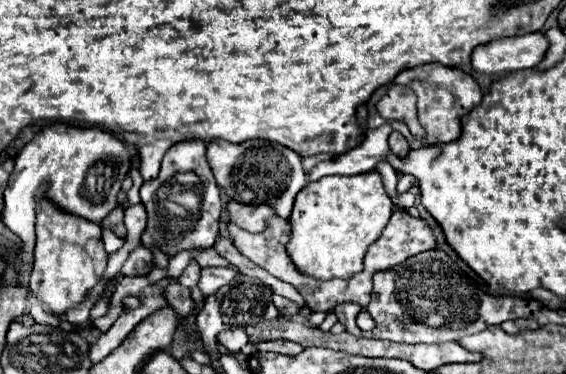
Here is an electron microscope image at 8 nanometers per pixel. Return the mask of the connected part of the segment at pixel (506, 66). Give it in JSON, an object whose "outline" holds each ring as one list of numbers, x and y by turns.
{"outline":[[534,32,518,38,492,40,472,52,472,68,482,74,506,74,514,70,534,68,546,54,548,40]]}

